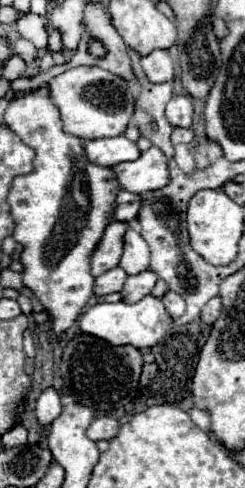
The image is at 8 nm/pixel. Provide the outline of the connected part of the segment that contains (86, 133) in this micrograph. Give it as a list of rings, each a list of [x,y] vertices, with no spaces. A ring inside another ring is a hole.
[[[75,67],[49,81],[51,99],[57,105],[63,121],[63,131],[83,141],[123,135],[133,115],[133,95],[127,81],[99,67]]]

